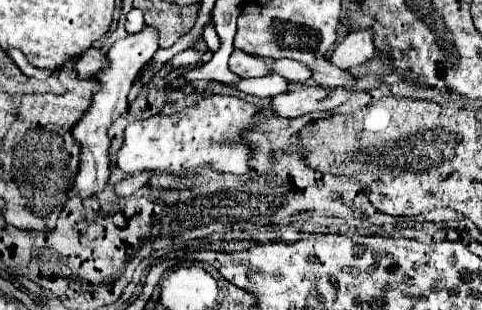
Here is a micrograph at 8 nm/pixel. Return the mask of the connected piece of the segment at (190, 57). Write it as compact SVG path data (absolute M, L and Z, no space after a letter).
M188 49L188 51L176 55L174 59L170 59L166 65L170 65L170 67L182 67L182 65L194 65L198 61L200 61L200 57L196 57L196 53L192 49Z

